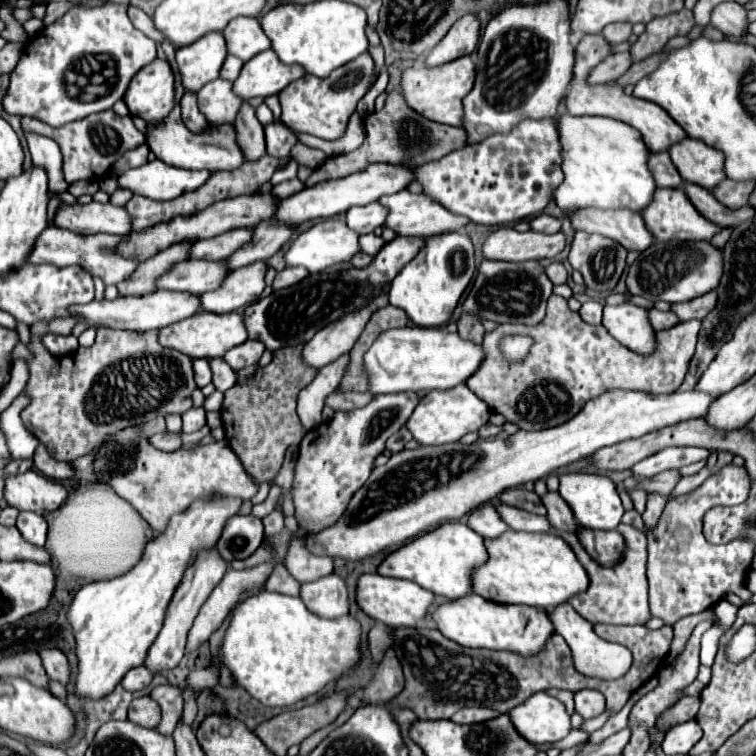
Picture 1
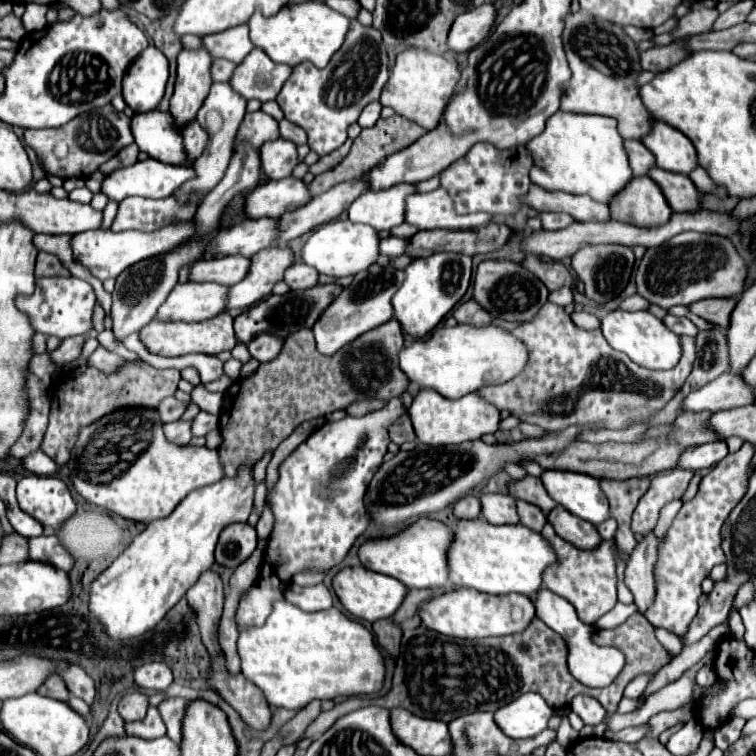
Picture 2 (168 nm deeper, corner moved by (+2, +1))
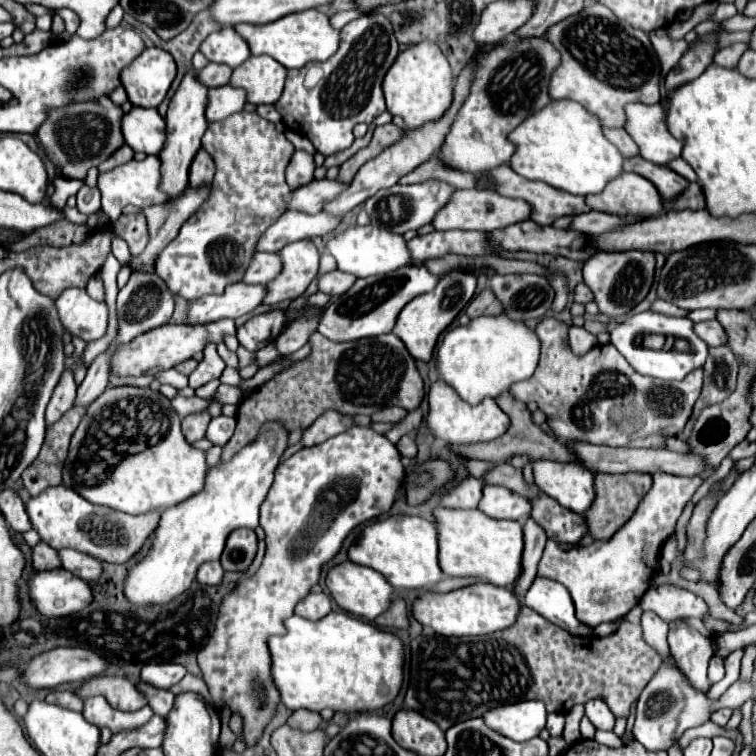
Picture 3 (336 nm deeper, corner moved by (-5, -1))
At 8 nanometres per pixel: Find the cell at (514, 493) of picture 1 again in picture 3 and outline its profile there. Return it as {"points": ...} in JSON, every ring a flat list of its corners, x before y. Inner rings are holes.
{"points":[[529,517,523,525,523,535,525,535,525,547,523,547,523,577,519,579,519,587,513,589,515,597,523,597,527,593,527,589,531,587,535,575,537,575,537,563,541,559,543,547,547,543,547,535,543,533,543,529]]}

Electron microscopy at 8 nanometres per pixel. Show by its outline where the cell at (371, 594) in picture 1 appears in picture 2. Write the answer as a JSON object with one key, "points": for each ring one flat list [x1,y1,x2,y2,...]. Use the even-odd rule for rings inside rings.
{"points":[[344,567,334,577,332,585,334,585,334,591,336,591,340,603,344,605,344,609,350,615,354,615,358,619,366,619,370,623,374,623,378,619,390,619,398,611,398,607,402,605,402,601,406,599,406,593,408,593,408,587,402,585,398,579,368,571,364,567]]}

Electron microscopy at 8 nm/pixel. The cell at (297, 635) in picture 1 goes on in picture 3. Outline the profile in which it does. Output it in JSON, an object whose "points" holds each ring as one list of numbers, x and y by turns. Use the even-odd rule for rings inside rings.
{"points":[[333,611,319,621,309,621,299,615,293,615,285,621,287,635,271,637,269,649,273,659,273,679,281,693,281,703,289,709,309,709,321,711,325,707,343,713,365,713,377,711,391,703,403,685,403,661,405,647,403,641,389,633,373,627,371,623,357,619,345,611]]}

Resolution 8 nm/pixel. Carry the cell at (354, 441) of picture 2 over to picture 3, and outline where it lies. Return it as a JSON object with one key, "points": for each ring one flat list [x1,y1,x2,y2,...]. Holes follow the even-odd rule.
{"points":[[353,427,341,435,327,439,325,443,303,447,277,467,275,481,261,505,261,527,267,535,263,563,253,577,241,579,239,585,223,597,215,621,215,631,211,633,207,645,197,653,197,663,215,707,219,711,229,707,231,713,241,715,243,741,247,747,257,745,263,729,275,717,277,705,281,703,279,691,271,681,271,653,267,649,267,637,285,633,283,621,293,615,295,605,319,581,321,567,335,557,349,531,359,523,377,519,391,509,399,489,399,481,403,481,403,473,405,469,401,465,401,455,397,447,369,427]]}

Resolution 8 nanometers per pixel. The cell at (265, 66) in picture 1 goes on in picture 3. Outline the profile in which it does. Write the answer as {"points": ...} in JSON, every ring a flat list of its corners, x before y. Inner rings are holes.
{"points":[[269,55,249,57,231,75,231,85,247,91,247,101,253,105,275,103,285,85,287,69]]}

